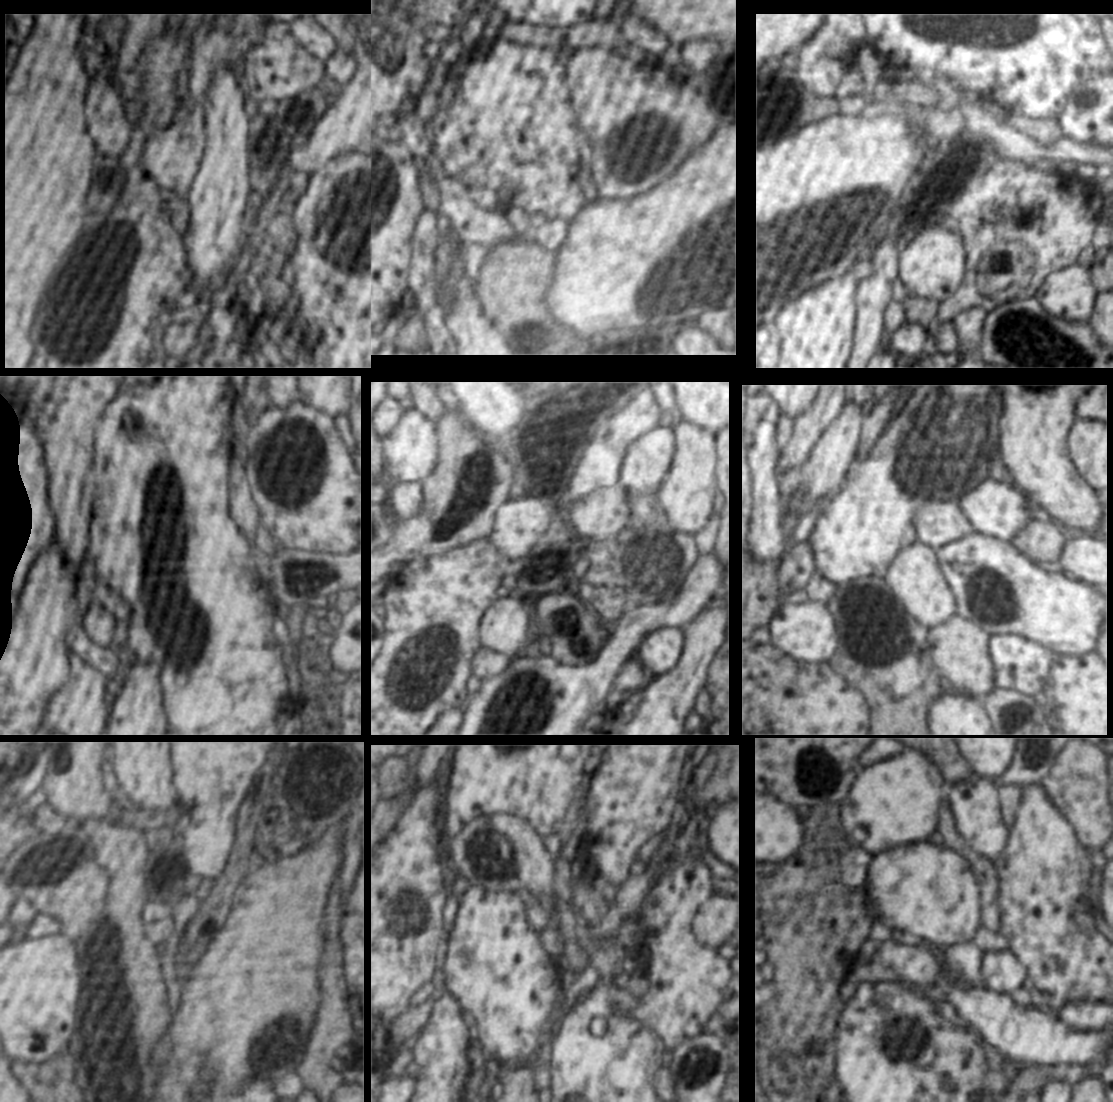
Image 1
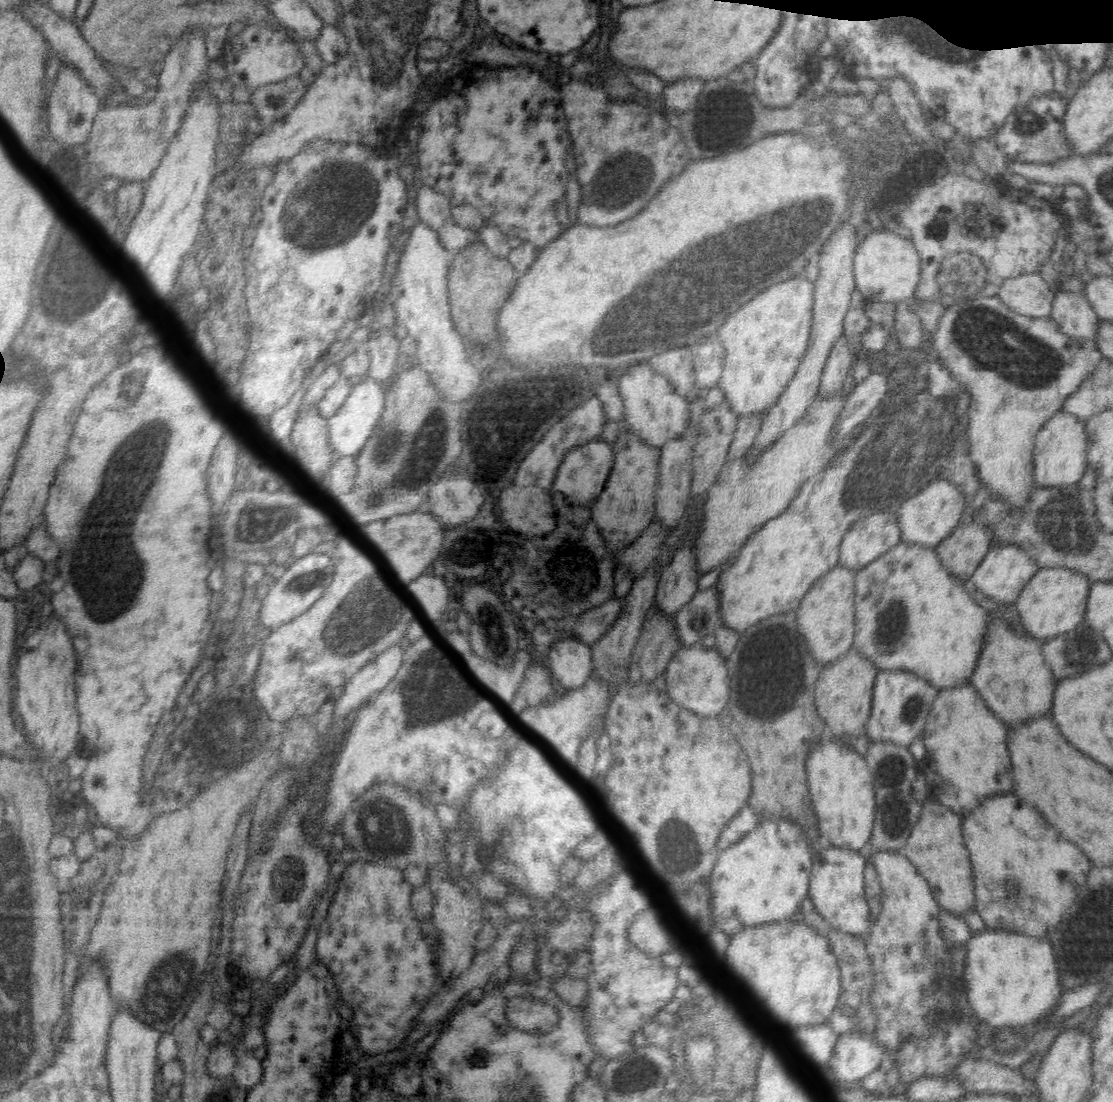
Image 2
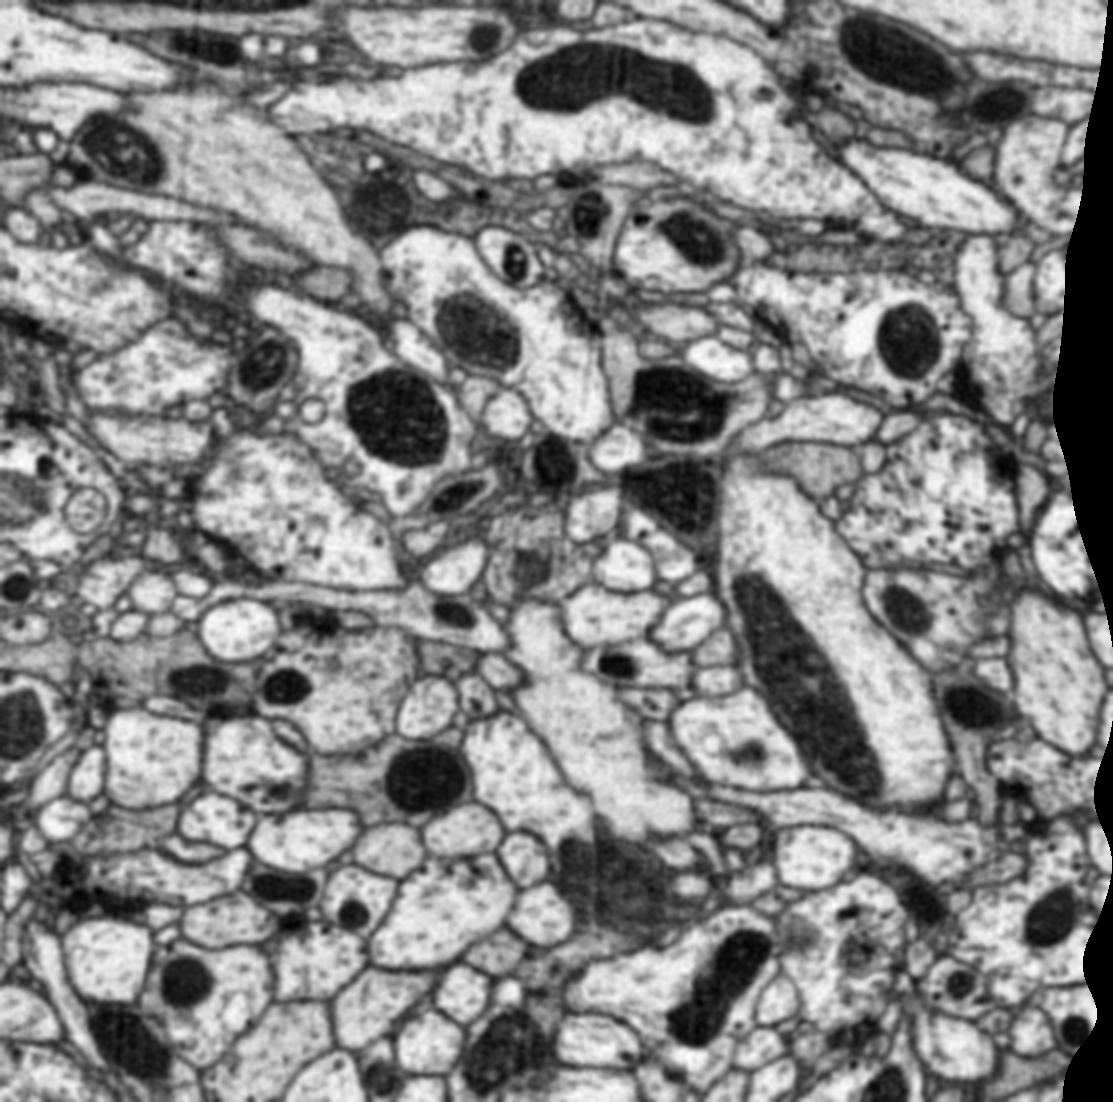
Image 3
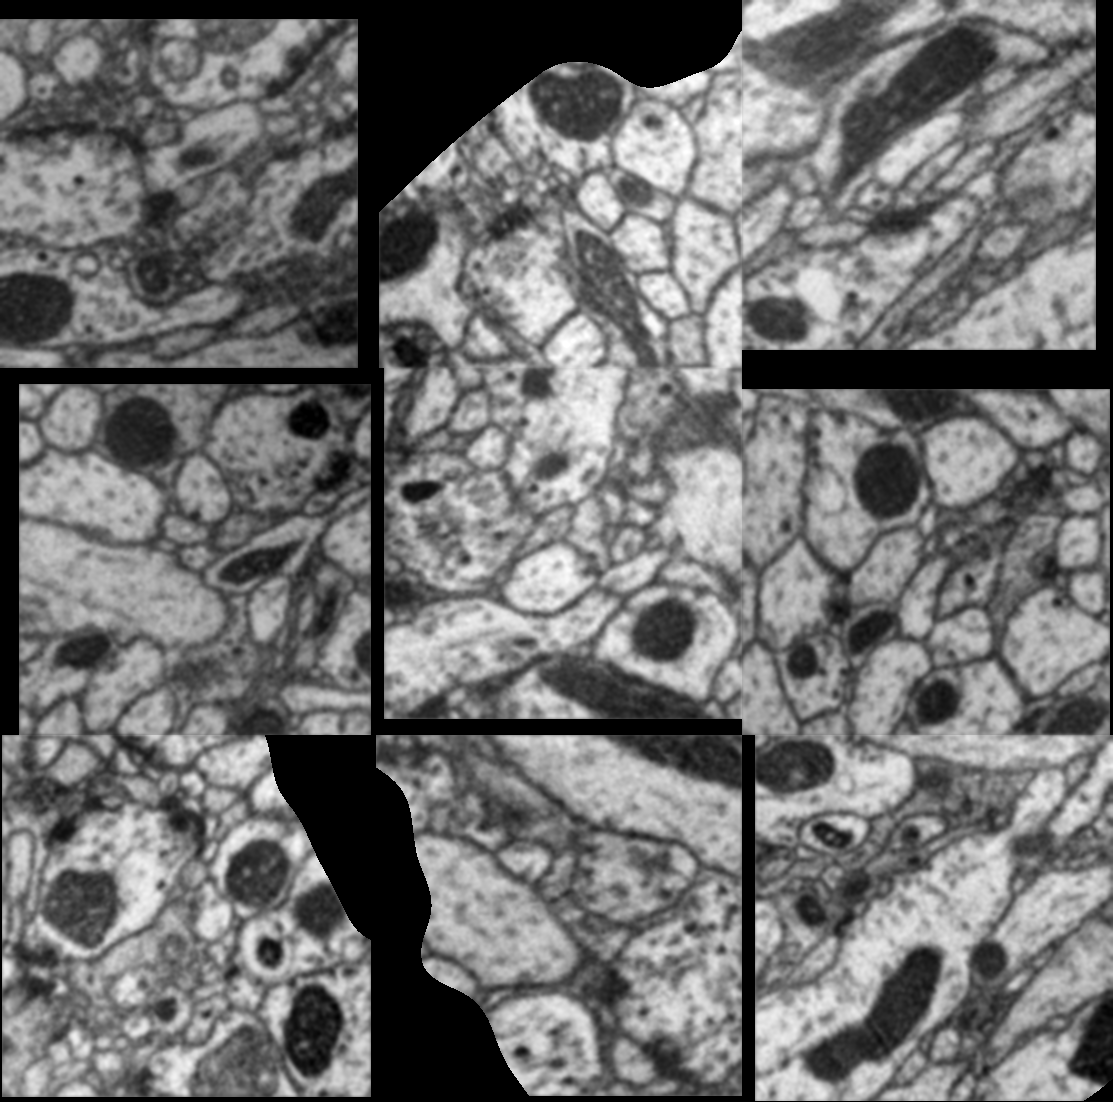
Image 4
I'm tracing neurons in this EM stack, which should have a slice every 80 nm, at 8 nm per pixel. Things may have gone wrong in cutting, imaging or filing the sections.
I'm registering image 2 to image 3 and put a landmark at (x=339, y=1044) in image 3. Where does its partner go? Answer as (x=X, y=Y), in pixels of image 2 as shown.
(x=1045, y=701)

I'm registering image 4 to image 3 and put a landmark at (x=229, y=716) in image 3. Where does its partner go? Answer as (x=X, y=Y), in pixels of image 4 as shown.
(x=1024, y=721)

